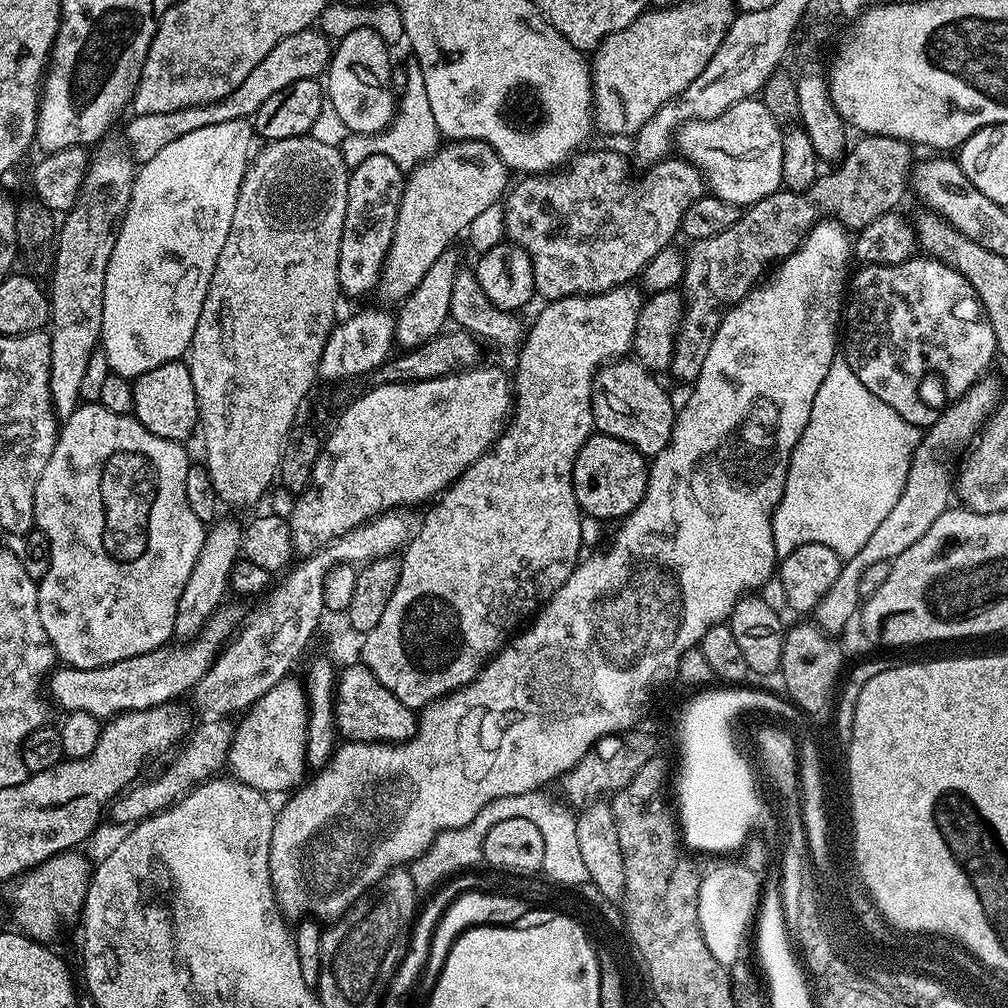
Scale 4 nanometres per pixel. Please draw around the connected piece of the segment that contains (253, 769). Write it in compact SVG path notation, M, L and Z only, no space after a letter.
M295 678L278 682L278 686L266 690L266 694L252 704L241 720L244 721L240 725L235 725L228 751L227 767L232 768L231 775L265 794L291 793L305 779L308 763L308 696L303 683Z

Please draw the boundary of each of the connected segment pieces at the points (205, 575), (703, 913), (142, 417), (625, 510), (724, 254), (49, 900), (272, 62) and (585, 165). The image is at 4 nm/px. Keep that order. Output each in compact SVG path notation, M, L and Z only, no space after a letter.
M224 520L211 525L207 529L204 545L198 554L198 562L194 566L194 570L190 574L190 578L186 582L186 586L182 590L182 598L178 598L178 610L174 618L174 636L177 641L187 642L194 636L198 636L200 631L212 621L215 612L221 611L224 595L229 595L230 581L232 578L232 567L236 565L236 561L242 556L242 541L244 539L244 528L236 520Z
M734 860L709 861L712 863L701 871L698 892L698 920L706 946L715 960L727 968L743 957L741 951L757 915L763 889L761 873L755 867L730 861Z
M171 360L162 366L154 366L154 370L135 377L132 389L136 421L146 426L150 434L158 434L158 438L184 442L192 431L197 431L200 407L194 394L194 378L190 378L187 363Z
M593 434L580 447L572 471L574 498L580 503L581 513L603 522L623 521L646 494L649 467L649 461L634 446L613 436Z
M864 134L859 139L856 149L854 144L843 157L837 172L825 171L805 192L781 190L762 198L729 229L695 241L693 248L687 249L682 281L684 318L676 334L670 365L670 372L678 379L696 381L728 309L757 287L773 265L793 256L821 217L835 217L845 228L859 230L874 222L874 218L901 207L900 199L910 188L913 145L890 136Z
M80 850L60 852L7 885L8 904L12 907L12 920L16 923L13 925L24 935L41 942L52 942L75 916L77 919L83 913L93 865L88 864L82 853Z
M307 28L298 34L290 34L290 38L282 38L282 42L278 42L278 46L274 46L274 50L270 50L270 54L266 54L266 58L262 58L262 62L258 62L258 66L254 66L254 70L246 74L246 78L242 78L242 86L238 86L226 98L174 110L170 114L133 115L128 124L128 138L126 137L132 156L143 162L154 158L154 154L159 154L169 142L182 138L182 134L191 134L194 130L202 130L202 126L214 126L218 122L255 117L262 102L266 102L270 94L278 94L299 80L317 79L327 69L333 51L329 37L319 30Z
M620 152L579 153L567 166L551 174L528 174L506 196L504 217L507 239L530 254L536 290L545 301L567 296L608 292L636 279L644 267L681 231L686 210L706 195L706 177L698 166L683 158L665 158L647 169L648 177L635 184L632 168Z

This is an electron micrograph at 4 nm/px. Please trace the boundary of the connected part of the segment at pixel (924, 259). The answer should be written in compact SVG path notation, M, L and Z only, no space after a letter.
M917 254L901 264L865 264L857 267L857 269L857 272L855 269L854 275L851 277L850 287L846 292L846 303L842 308L842 358L850 366L850 370L854 370L854 374L858 374L858 382L862 382L862 386L866 386L866 390L870 390L870 394L882 398L882 402L890 406L896 413L901 414L906 422L919 428L929 428L935 423L938 412L935 407L922 402L922 398L919 396L919 384L924 376L935 373L942 377L949 395L960 397L966 393L975 382L979 381L991 369L988 367L991 366L992 359L997 359L998 349L992 322L985 317L984 307L980 304L980 297L976 295L976 291L970 286L967 278L958 274L958 270L954 270L949 264L934 260L927 254Z

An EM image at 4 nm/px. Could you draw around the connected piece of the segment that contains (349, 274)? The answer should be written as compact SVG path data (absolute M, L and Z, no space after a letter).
M376 154L349 171L346 218L342 222L338 258L338 282L345 297L364 296L371 288L373 291L379 285L384 271L384 259L388 257L398 222L405 179L406 172L386 154Z

